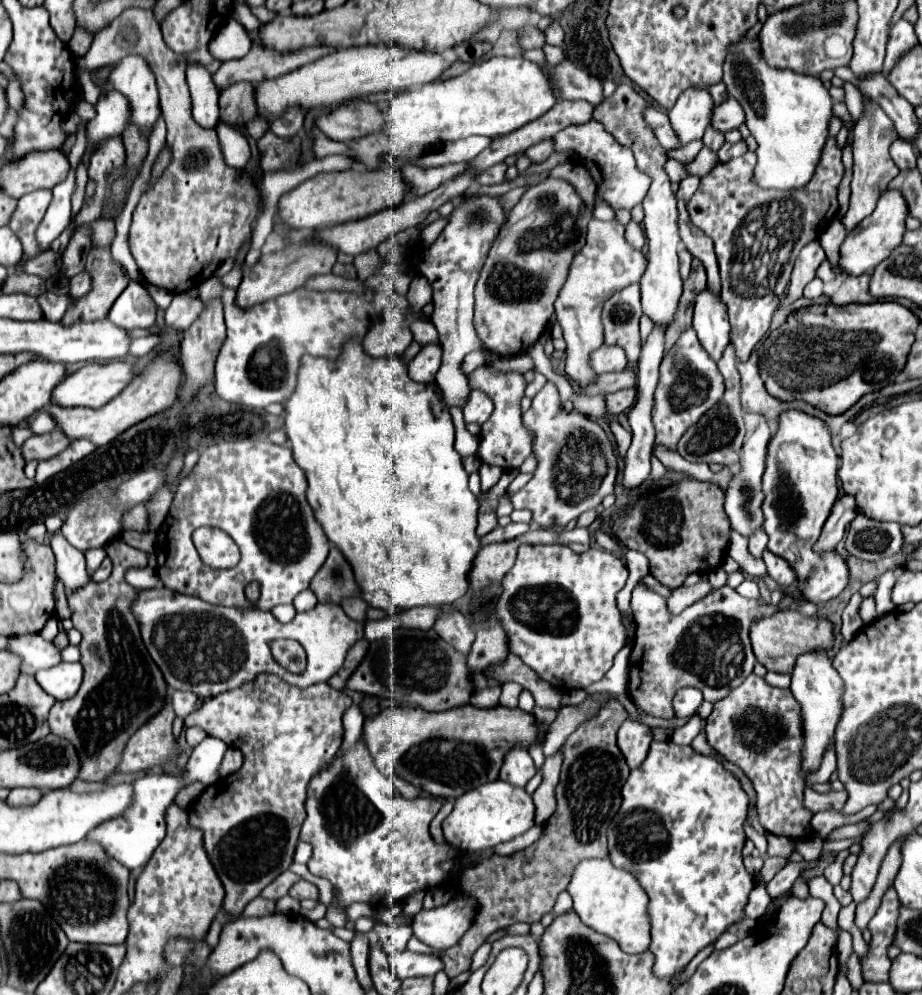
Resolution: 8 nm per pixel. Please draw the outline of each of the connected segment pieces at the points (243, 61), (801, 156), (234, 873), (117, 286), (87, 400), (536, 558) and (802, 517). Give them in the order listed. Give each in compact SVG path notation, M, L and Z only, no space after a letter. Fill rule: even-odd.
M254 44L244 58L224 62L222 68L218 68L216 74L212 74L212 82L218 92L226 90L230 84L236 82L258 84L260 80L270 80L288 74L308 62L322 58L324 54L330 54L332 50L334 48L302 48L298 52L280 54Z
M752 40L738 42L728 50L724 62L724 84L728 94L744 108L746 126L758 142L758 162L752 182L764 190L790 190L808 184L814 176L816 164L820 162L832 116L832 98L820 78L770 68L760 58L758 40Z
M260 674L254 682L244 684L242 688L208 698L200 706L200 710L192 712L184 720L186 728L200 726L202 730L206 730L208 736L220 738L222 742L242 750L244 754L242 768L230 774L228 778L220 780L218 792L214 784L206 788L188 806L188 822L194 828L198 828L204 836L204 850L226 890L222 908L232 918L238 918L240 912L246 908L246 904L254 900L264 890L264 886L268 886L278 874L288 870L288 866L292 864L300 826L306 818L304 802L308 782L322 768L328 768L328 764L334 760L344 736L342 716L350 706L352 706L350 696L346 692L334 690L326 682L312 684L300 690L280 682L280 678L274 674Z
M94 248L86 258L86 272L94 280L94 288L88 296L76 298L64 314L64 324L104 320L114 300L128 286L128 278L122 274L122 266L112 260L108 248Z
M108 362L108 364L84 364L74 374L68 374L54 390L52 390L52 404L60 404L62 408L70 406L88 406L88 408L102 408L114 396L118 396L124 386L130 384L134 378L132 364L128 362Z
M522 544L522 546L518 548L518 558L516 558L514 568L504 576L504 594L502 594L500 604L498 604L498 612L500 612L502 624L504 624L506 632L508 632L510 652L516 654L526 666L530 666L542 680L546 680L546 682L550 682L550 684L562 688L562 690L586 688L586 686L598 682L598 680L610 670L614 656L626 646L626 628L624 628L622 616L620 616L620 612L618 612L618 608L616 608L616 594L624 588L626 578L628 578L628 570L626 570L626 566L622 564L622 560L620 560L616 554L606 552L606 550L598 548L598 546L592 546L592 548L588 548L586 552L576 554L576 552L572 552L572 550L570 550L568 546L564 546L564 544L534 544L534 546Z
M798 410L782 412L778 432L770 440L764 484L764 532L768 534L768 550L792 566L800 594L812 602L822 604L836 598L848 586L846 560L836 552L818 554L814 544L822 532L832 504L838 498L838 454L832 448L830 432L820 418Z

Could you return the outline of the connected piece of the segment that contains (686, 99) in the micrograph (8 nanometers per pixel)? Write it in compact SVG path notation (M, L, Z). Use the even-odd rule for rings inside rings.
M688 88L680 94L680 100L676 100L674 108L668 110L668 116L682 144L704 136L704 130L710 126L712 110L714 100L708 88Z

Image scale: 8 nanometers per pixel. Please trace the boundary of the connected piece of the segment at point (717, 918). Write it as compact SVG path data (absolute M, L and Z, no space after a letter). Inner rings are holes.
M654 740L652 746L650 746L650 752L648 752L648 758L642 762L642 766L638 766L636 770L630 772L626 784L622 786L622 806L620 806L614 822L608 828L610 860L612 860L612 864L616 868L624 868L630 874L634 874L638 878L640 886L648 892L648 898L650 898L648 914L650 914L650 922L652 922L652 944L650 944L650 952L654 954L652 972L654 972L656 978L670 978L670 976L682 972L686 968L686 964L700 950L704 950L708 944L716 942L720 938L720 934L728 926L736 924L736 922L740 922L744 918L744 906L748 904L748 894L756 886L754 876L748 874L746 868L744 868L744 864L742 864L742 846L744 846L744 840L746 840L746 834L744 834L742 824L744 824L746 812L748 812L748 794L744 792L740 780L730 770L726 770L718 760L714 760L710 756L704 756L704 754L698 754L690 746L678 746L672 740L662 740L662 742L656 742Z

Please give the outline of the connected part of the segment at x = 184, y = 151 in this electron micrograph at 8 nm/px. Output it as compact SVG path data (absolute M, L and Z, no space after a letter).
M128 8L124 10L116 20L112 20L110 26L100 30L94 36L94 42L84 58L78 60L80 68L96 70L108 64L118 64L122 58L130 54L140 54L148 60L152 66L156 80L158 80L158 92L160 92L160 106L166 120L166 146L172 152L172 164L162 172L162 176L142 194L130 224L128 244L130 252L142 272L142 276L160 288L166 288L168 292L180 294L186 290L196 288L204 280L208 280L216 268L226 258L236 258L240 248L250 240L252 236L252 224L260 212L260 192L250 178L246 168L232 168L224 162L224 154L220 148L220 140L216 134L216 128L200 128L192 120L192 100L190 90L186 84L186 62L188 56L178 56L172 52L160 32L160 26L152 14L152 10L144 8Z

